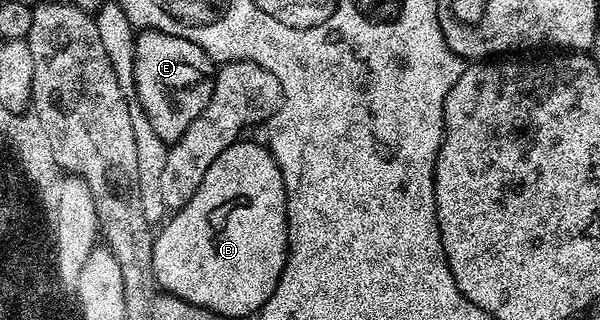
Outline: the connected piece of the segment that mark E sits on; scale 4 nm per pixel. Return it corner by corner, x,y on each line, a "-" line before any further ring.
141,29
136,32
134,45
134,83
137,91
136,102
146,116
162,144
171,145
187,133
187,125
195,121
203,113
205,106
211,101
215,60
202,44
192,41
185,35
172,35
169,31
153,31
157,29

